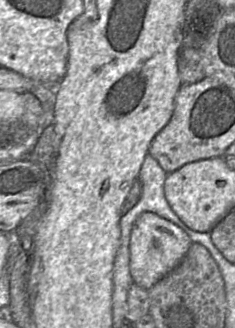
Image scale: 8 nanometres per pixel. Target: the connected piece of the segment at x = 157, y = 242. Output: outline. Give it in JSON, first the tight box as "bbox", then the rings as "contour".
{"bbox":[130,212,191,290],"contour":[[[151,212],[142,213],[134,222],[130,235],[130,273],[133,282],[149,290],[179,265],[191,244],[189,236],[174,223]]]}

